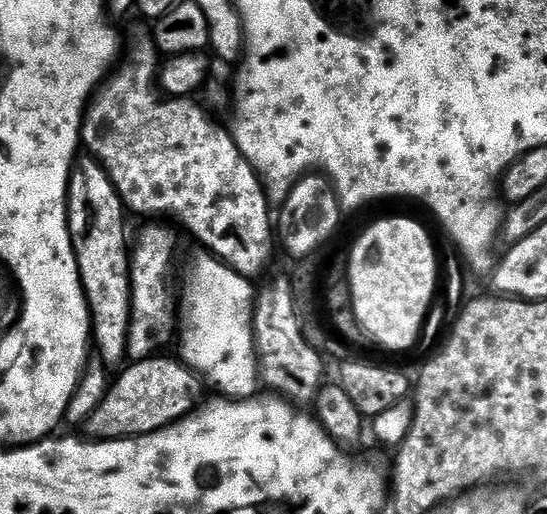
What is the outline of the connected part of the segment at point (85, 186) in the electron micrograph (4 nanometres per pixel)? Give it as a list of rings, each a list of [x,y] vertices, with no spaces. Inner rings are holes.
[[[80,156],[67,185],[67,226],[71,232],[71,246],[77,259],[83,294],[91,309],[93,349],[99,352],[96,353],[98,360],[111,371],[118,370],[128,360],[127,332],[132,314],[131,253],[123,213],[124,203],[107,172],[94,157]]]

